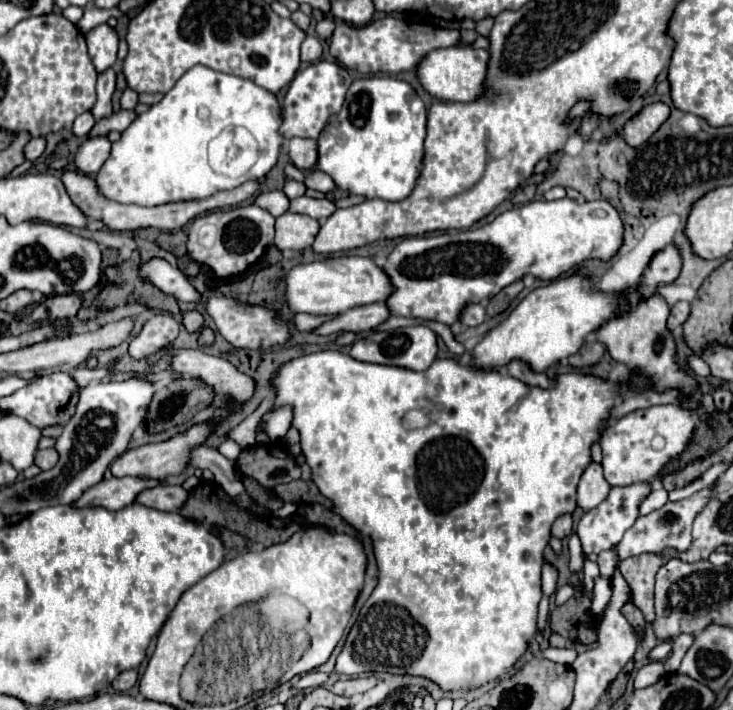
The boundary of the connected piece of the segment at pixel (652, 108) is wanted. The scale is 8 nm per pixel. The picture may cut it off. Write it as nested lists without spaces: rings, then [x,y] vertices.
[[[664,103],[646,105],[634,119],[622,123],[620,135],[630,145],[642,145],[666,121],[668,113],[670,113],[670,109]]]

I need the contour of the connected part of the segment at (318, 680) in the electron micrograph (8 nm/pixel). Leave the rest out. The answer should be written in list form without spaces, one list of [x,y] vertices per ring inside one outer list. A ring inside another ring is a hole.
[[[310,671],[310,673],[306,673],[298,683],[296,683],[296,687],[298,689],[314,689],[314,687],[320,687],[326,679],[330,677],[330,673],[314,673],[314,671]]]

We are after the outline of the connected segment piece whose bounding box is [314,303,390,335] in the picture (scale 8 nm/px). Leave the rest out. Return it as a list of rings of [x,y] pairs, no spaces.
[[[380,303],[362,305],[362,307],[348,309],[346,313],[324,321],[320,327],[314,329],[314,333],[332,335],[332,333],[340,333],[340,331],[370,331],[376,325],[380,325],[382,321],[386,321],[388,317],[390,317],[388,309]]]

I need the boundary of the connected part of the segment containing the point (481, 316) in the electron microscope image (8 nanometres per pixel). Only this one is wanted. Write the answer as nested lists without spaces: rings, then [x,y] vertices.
[[[470,303],[470,305],[466,305],[466,309],[462,311],[462,319],[460,319],[460,321],[462,321],[464,325],[468,325],[468,327],[476,327],[476,325],[480,325],[484,319],[486,319],[484,307]]]

